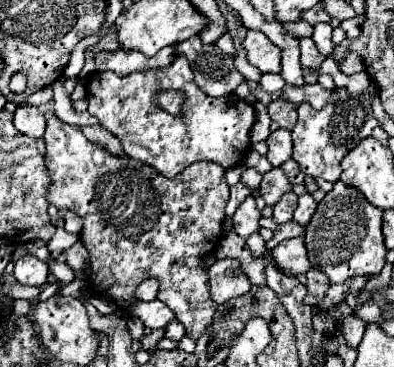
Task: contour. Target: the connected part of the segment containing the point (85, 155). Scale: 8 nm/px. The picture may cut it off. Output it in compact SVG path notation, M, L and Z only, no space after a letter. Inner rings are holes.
M50 117L46 121L46 167L50 169L52 185L48 191L48 201L56 207L68 207L76 211L84 227L80 239L90 253L88 261L88 283L94 295L112 299L124 311L132 309L138 299L134 291L146 279L160 281L158 299L166 303L176 319L186 327L192 339L204 333L210 325L216 303L210 299L206 289L206 271L200 269L204 255L212 253L220 243L220 229L224 219L224 207L228 201L228 185L224 181L224 167L216 161L196 161L188 165L178 177L162 177L154 167L144 165L132 157L114 157L106 149L90 143L76 127Z

